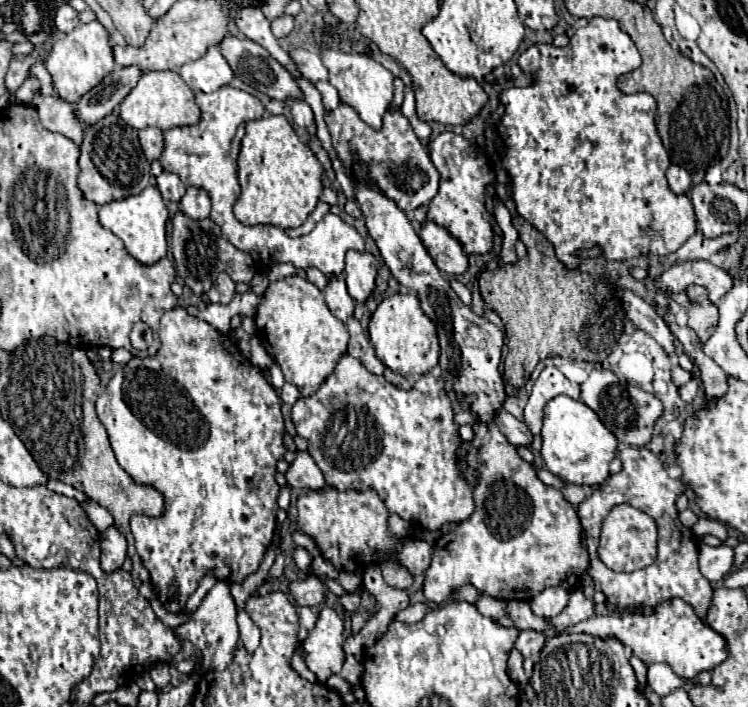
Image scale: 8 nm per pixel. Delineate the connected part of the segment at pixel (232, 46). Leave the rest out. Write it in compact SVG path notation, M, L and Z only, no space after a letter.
M228 36L228 38L224 38L224 40L218 44L218 48L220 48L222 56L228 60L228 64L232 66L234 74L236 74L238 78L242 78L244 84L256 88L258 92L262 92L262 94L266 94L266 96L270 96L270 98L274 98L274 100L282 100L282 102L286 102L288 98L300 98L300 100L304 100L302 90L298 88L298 84L296 84L296 80L292 78L292 74L290 74L282 64L278 64L278 62L268 54L268 50L262 48L260 44L256 44L256 42L248 40L248 38Z

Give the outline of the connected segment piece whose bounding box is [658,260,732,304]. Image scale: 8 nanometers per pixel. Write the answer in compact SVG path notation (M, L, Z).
M708 260L678 262L658 278L658 288L666 292L684 292L690 284L704 286L710 302L716 304L732 288L732 278L726 270L710 264Z

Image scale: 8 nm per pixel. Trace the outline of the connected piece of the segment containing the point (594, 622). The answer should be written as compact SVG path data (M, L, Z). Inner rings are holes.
M682 598L660 602L652 614L624 612L622 616L594 616L568 628L566 632L586 632L600 638L616 636L622 644L630 646L634 656L638 656L644 664L650 666L654 662L666 662L676 674L690 680L702 670L712 670L728 658L724 636L714 632L702 618L698 618L694 608L690 608L690 604L686 604Z

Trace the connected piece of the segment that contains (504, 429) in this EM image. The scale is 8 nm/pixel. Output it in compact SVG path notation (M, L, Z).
M500 410L496 416L496 424L500 428L500 432L508 438L508 442L512 442L514 446L530 446L532 444L532 434L526 428L524 422L516 420L512 414Z

